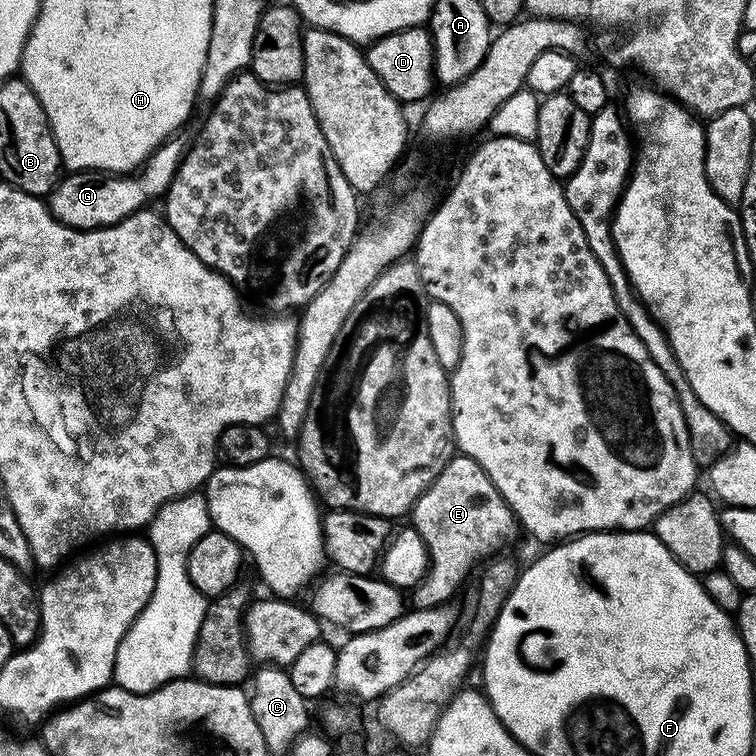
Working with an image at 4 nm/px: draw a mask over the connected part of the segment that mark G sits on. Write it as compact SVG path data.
M177 134L164 141L135 174L109 174L99 170L72 170L63 178L57 179L55 188L48 193L46 203L48 211L55 216L58 222L62 222L71 228L81 228L84 232L91 228L108 228L111 224L117 224L133 213L147 209L151 200L159 201L168 191L170 182L178 170L186 151L186 140L183 135Z

